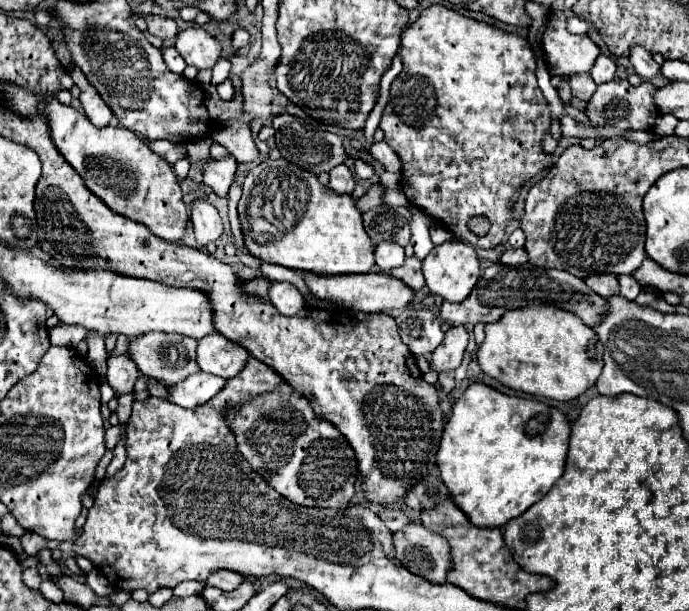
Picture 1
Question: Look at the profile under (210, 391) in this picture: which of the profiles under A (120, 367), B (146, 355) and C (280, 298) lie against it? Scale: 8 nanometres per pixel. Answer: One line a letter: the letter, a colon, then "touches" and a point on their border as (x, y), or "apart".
A: apart
B: touches (185, 379)
C: apart

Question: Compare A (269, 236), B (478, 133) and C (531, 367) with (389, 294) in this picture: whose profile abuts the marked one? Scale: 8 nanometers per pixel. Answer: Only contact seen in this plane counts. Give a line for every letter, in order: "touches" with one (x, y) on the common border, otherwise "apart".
A: touches (338, 274)
B: apart
C: apart

